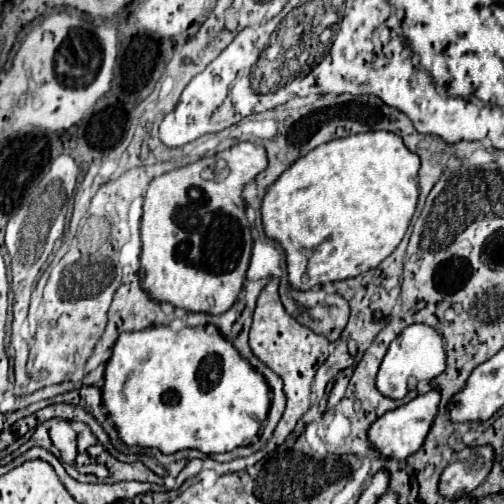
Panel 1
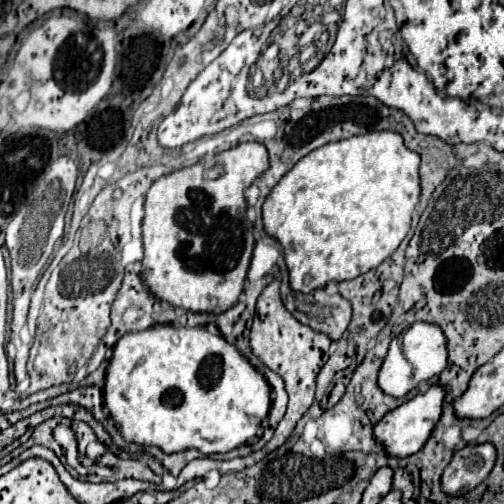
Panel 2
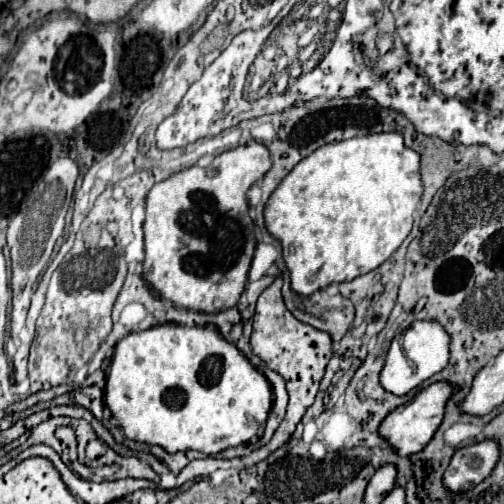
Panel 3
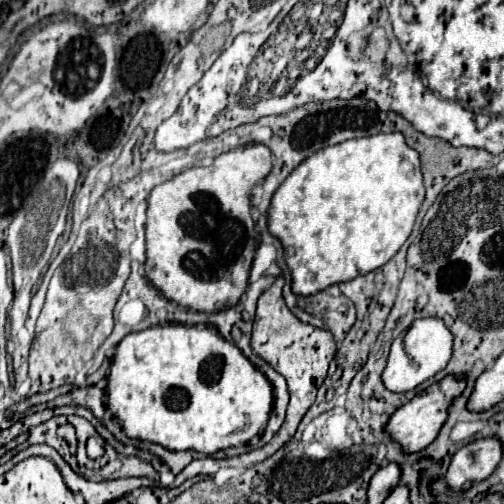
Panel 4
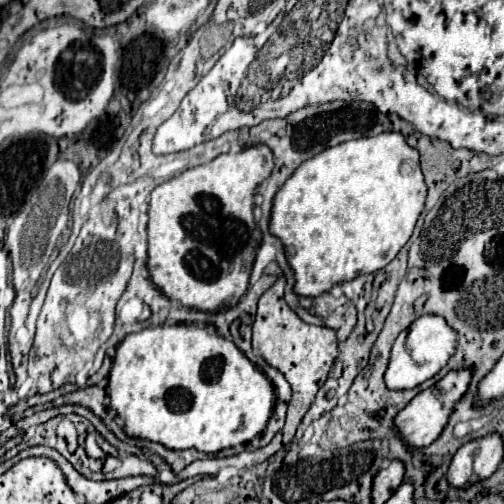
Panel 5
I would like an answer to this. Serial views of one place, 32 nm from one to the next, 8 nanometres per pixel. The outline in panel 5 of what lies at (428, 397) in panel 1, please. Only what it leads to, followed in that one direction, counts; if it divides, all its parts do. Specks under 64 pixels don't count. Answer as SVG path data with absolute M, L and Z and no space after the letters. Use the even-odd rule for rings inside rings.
M458 370L458 372L448 372L440 382L436 382L434 386L422 390L418 396L414 396L406 408L402 408L396 416L394 416L394 428L398 432L398 436L402 438L402 442L408 448L426 448L430 446L442 432L442 428L446 426L454 404L464 396L464 392L468 390L468 382L470 382L470 370Z

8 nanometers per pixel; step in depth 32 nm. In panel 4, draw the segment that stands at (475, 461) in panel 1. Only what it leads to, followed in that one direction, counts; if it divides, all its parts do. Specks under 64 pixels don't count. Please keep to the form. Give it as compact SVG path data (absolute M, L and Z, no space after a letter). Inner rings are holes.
M482 438L462 446L450 462L446 472L446 484L452 490L464 490L472 484L486 480L502 458L502 446L498 438Z

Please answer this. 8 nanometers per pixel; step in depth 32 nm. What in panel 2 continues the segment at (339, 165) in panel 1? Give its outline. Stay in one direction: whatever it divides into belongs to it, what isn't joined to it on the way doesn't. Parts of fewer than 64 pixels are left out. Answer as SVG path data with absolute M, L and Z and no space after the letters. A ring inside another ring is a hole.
M368 132L338 142L328 142L298 160L276 188L266 196L262 206L264 230L282 244L290 286L296 292L312 292L328 282L352 280L382 264L400 246L410 230L412 214L420 198L420 156L404 146L396 132Z

